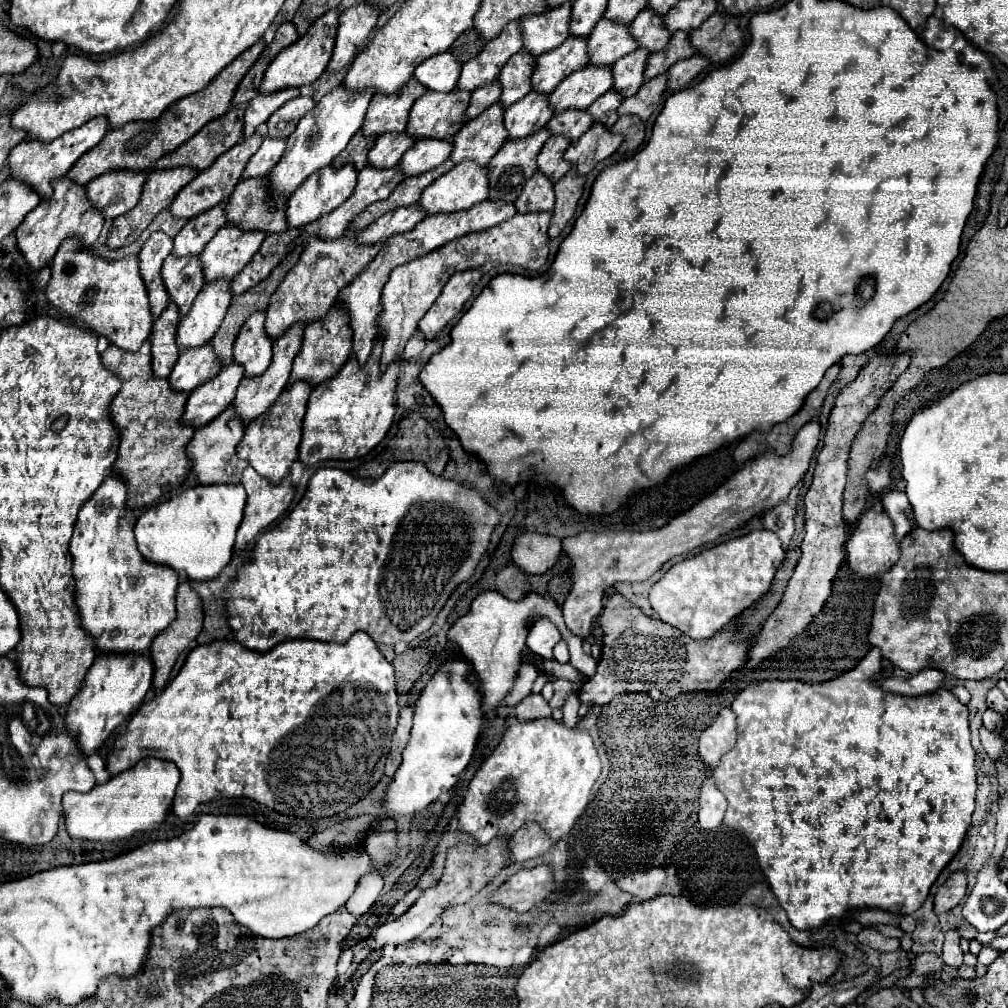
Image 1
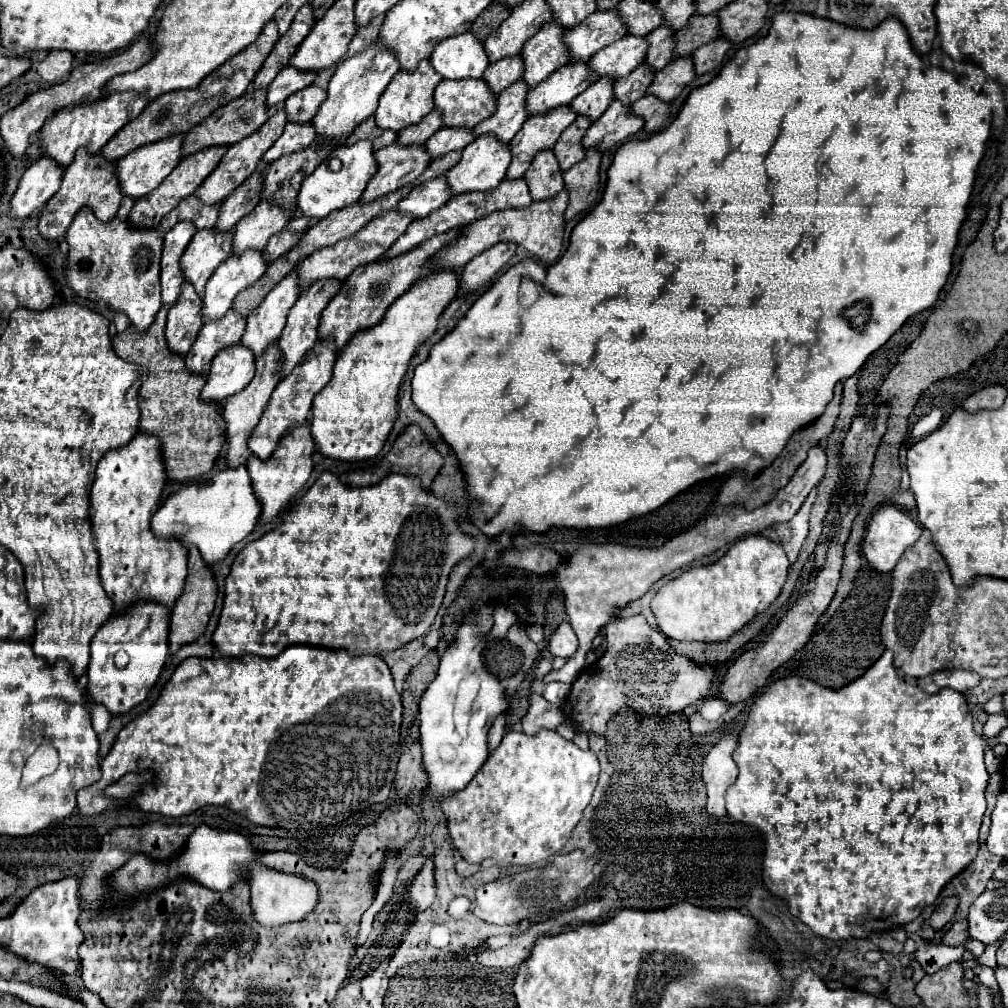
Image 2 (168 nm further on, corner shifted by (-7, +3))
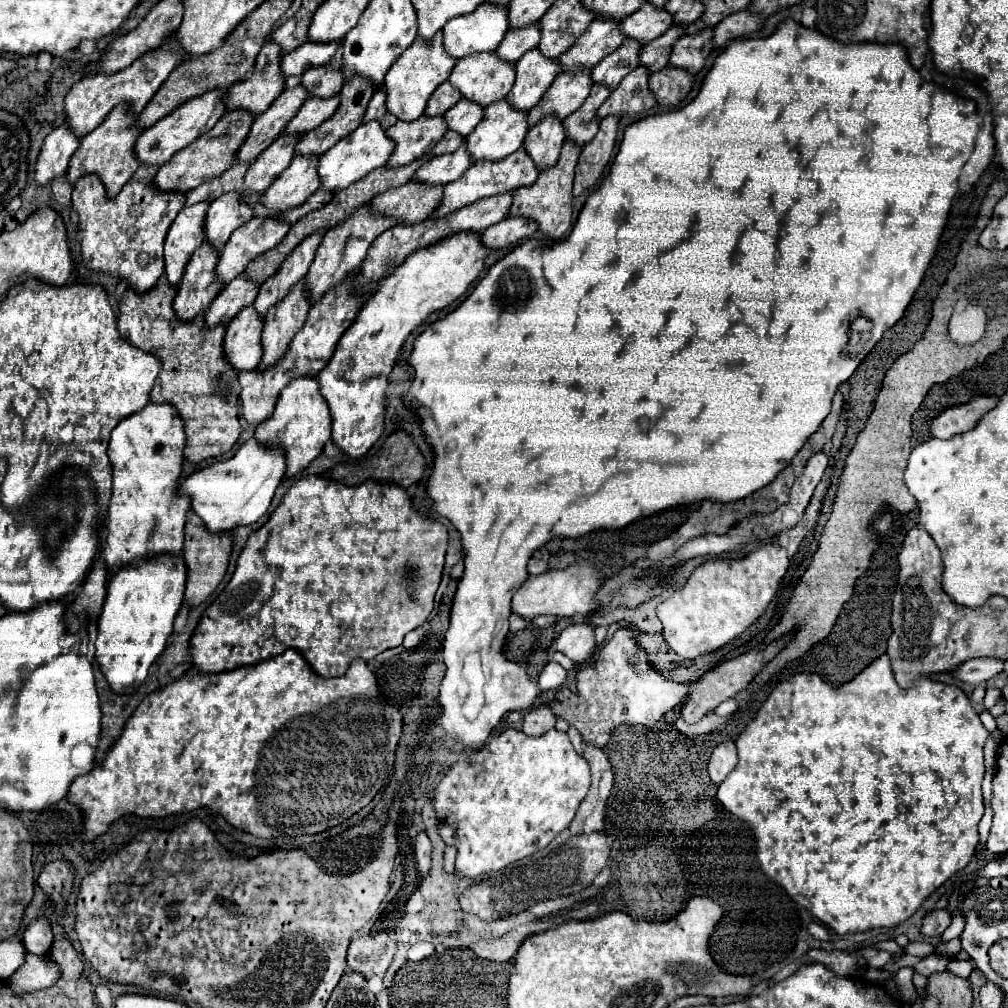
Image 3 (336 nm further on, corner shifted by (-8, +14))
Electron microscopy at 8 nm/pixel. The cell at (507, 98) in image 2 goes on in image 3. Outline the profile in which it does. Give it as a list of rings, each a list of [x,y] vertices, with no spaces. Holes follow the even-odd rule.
[[[533,48],[521,56],[515,68],[517,80],[507,100],[517,110],[531,110],[543,98],[555,76],[561,72],[561,62],[557,58],[551,60],[543,56],[539,48]]]

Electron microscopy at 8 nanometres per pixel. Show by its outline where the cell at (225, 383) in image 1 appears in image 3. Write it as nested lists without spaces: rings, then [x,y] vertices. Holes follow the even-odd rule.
[[[253,306],[239,310],[227,324],[225,332],[225,356],[241,370],[253,370],[263,358],[261,332],[265,326],[265,316],[261,316]]]

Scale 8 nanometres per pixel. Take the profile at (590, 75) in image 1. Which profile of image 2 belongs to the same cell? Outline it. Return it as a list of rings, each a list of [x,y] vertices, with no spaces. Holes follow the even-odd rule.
[[[626,39],[612,43],[610,47],[598,51],[588,61],[588,69],[596,73],[596,77],[620,79],[630,75],[646,57],[646,41],[644,39]]]

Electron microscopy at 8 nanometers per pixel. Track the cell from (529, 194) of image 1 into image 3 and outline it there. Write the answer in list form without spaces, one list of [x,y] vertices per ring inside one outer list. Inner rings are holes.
[[[545,116],[529,128],[525,136],[525,148],[539,170],[555,166],[565,140],[563,122],[557,116]]]

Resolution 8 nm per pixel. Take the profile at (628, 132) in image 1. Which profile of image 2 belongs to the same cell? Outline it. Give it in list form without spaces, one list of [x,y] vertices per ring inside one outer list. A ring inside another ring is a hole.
[[[646,95],[632,105],[632,115],[638,115],[644,119],[644,133],[650,135],[650,133],[656,133],[668,119],[670,105],[652,95]]]

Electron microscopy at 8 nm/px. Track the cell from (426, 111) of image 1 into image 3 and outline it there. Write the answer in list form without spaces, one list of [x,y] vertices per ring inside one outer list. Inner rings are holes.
[[[495,52],[471,54],[457,62],[449,82],[461,92],[461,96],[481,106],[489,106],[511,92],[515,82],[515,66],[501,60]]]

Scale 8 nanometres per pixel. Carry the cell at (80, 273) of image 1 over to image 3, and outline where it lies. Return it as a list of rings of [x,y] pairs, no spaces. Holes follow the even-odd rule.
[[[81,176],[73,186],[73,208],[79,214],[79,226],[83,228],[83,264],[95,272],[107,272],[113,276],[121,276],[131,284],[133,290],[143,292],[149,290],[163,274],[163,242],[169,230],[169,224],[175,220],[179,210],[185,204],[185,192],[163,192],[149,180],[131,180],[123,186],[117,198],[109,198],[105,186],[99,176]]]

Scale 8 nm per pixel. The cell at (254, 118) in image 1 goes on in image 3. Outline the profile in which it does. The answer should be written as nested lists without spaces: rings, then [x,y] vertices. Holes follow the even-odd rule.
[[[333,40],[333,42],[305,42],[303,46],[295,48],[293,52],[287,52],[281,60],[283,76],[285,78],[299,76],[307,68],[317,68],[317,66],[329,64],[337,46],[339,46],[337,40]]]

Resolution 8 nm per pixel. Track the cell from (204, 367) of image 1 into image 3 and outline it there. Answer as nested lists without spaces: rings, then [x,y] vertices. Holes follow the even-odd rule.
[[[243,272],[235,280],[231,280],[223,292],[211,302],[211,306],[205,312],[205,322],[207,326],[217,326],[217,324],[227,324],[231,318],[245,306],[253,304],[259,292],[259,282],[249,280],[249,276]]]

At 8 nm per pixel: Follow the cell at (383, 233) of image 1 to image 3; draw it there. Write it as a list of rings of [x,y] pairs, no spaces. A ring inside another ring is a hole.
[[[463,144],[457,152],[435,156],[427,160],[417,172],[415,180],[435,186],[445,186],[465,174],[465,170],[471,166],[471,156],[467,152],[467,146]]]

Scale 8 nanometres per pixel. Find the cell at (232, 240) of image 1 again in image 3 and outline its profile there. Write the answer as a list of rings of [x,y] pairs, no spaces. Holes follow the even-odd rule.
[[[295,156],[291,166],[263,194],[263,206],[269,210],[289,210],[307,200],[319,188],[319,156]]]

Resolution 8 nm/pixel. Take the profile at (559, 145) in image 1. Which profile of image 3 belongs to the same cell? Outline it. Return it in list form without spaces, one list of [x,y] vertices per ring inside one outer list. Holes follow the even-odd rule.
[[[593,84],[593,90],[587,96],[587,100],[583,102],[583,106],[563,120],[567,138],[577,142],[577,146],[585,146],[597,134],[597,130],[599,130],[597,110],[609,94],[611,94],[611,90],[605,84]]]

